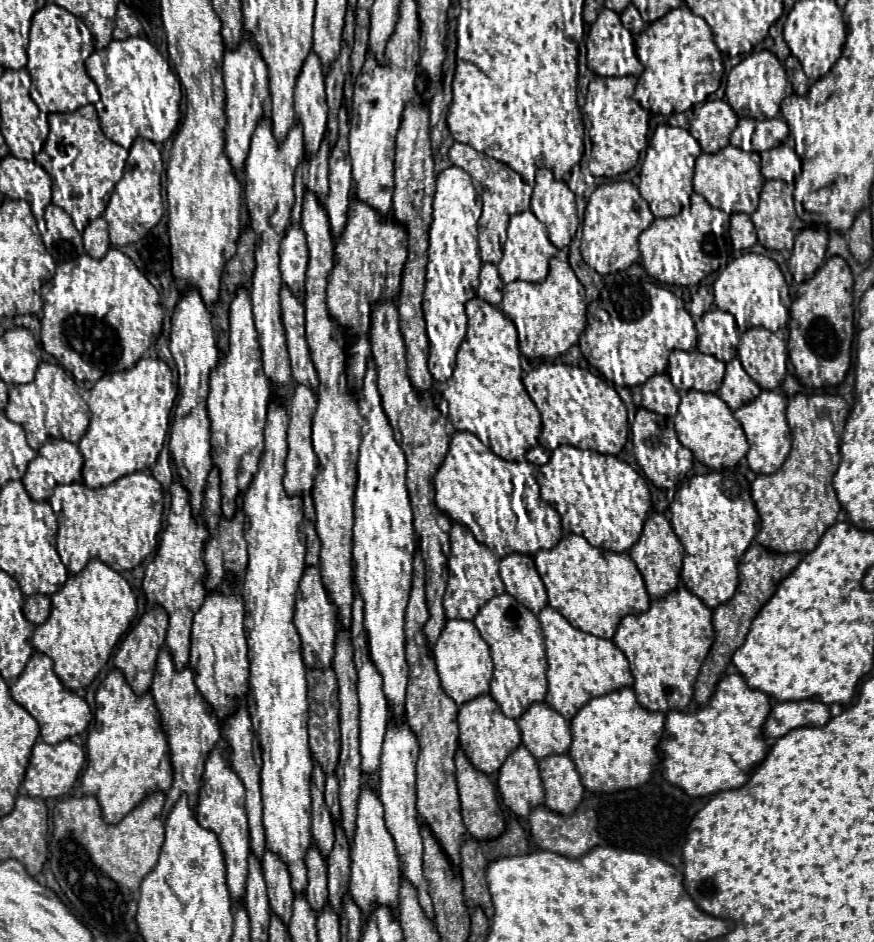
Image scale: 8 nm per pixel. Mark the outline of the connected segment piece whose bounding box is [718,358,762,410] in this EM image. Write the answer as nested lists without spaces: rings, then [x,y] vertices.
[[[738,358],[726,362],[726,376],[718,390],[718,396],[730,406],[730,410],[736,410],[744,404],[750,404],[760,396],[762,388],[744,372]]]

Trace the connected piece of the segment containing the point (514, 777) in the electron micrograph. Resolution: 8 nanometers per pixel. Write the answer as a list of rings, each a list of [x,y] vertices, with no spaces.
[[[518,746],[498,770],[498,792],[518,818],[528,818],[532,808],[544,804],[538,760],[524,746]]]

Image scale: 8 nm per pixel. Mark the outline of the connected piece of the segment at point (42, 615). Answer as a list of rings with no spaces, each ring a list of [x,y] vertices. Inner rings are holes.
[[[42,594],[30,596],[30,598],[26,598],[26,602],[24,602],[24,616],[26,616],[32,624],[40,626],[40,624],[44,624],[44,620],[48,618],[50,608],[52,608],[50,596],[42,596]]]

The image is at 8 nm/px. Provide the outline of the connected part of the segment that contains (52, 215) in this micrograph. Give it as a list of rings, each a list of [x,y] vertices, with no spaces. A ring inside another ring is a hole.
[[[50,204],[44,212],[44,220],[46,234],[42,236],[42,240],[56,262],[74,260],[76,256],[84,254],[82,234],[76,230],[72,218],[62,208]]]

